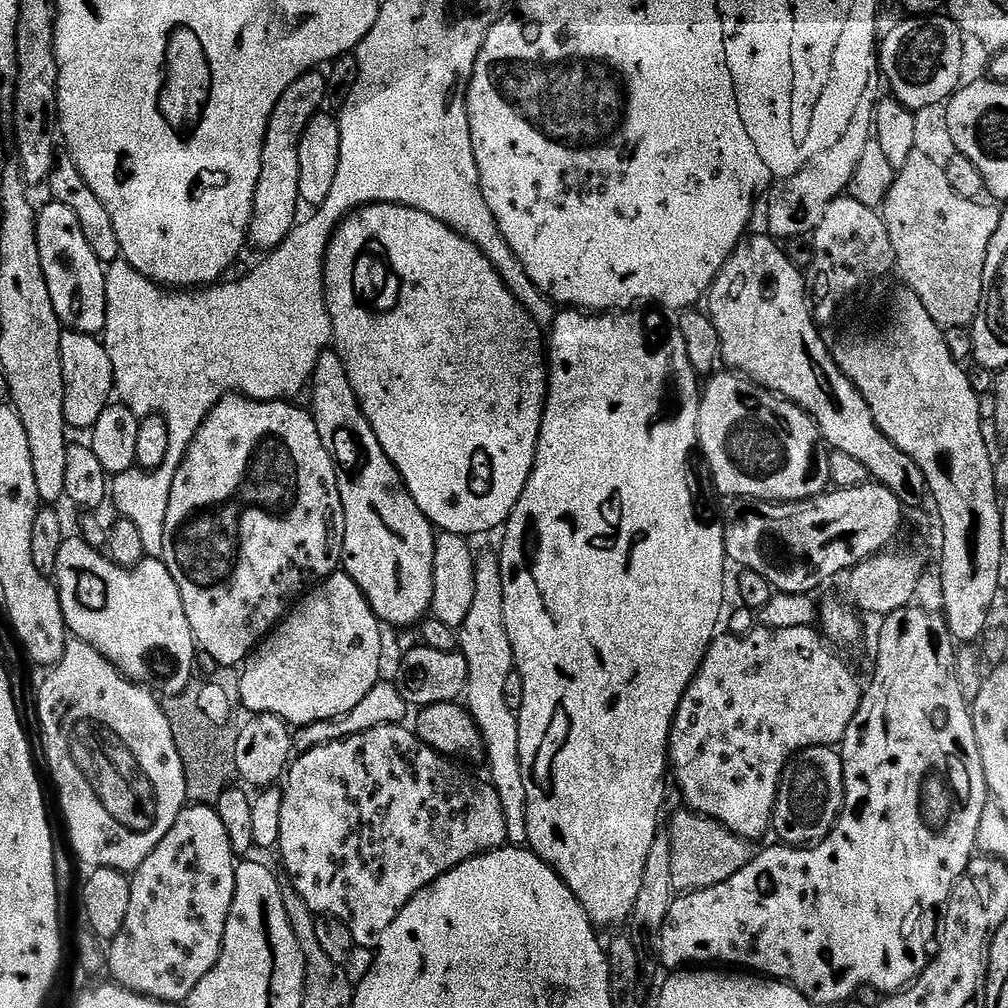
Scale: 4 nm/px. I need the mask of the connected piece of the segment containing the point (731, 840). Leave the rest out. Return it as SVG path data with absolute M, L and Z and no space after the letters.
M691 810L683 811L673 814L670 831L672 887L677 893L687 894L718 886L734 878L738 870L751 862L754 848L744 837L734 834L709 816L701 816Z

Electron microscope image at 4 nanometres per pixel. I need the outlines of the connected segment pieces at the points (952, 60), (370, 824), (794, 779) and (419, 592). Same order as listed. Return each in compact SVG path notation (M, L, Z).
M944 14L904 18L878 44L880 71L887 90L906 109L944 104L961 87L966 37L955 20Z
M387 724L378 726L374 730L359 732L345 740L336 740L333 744L323 744L309 752L301 752L291 761L283 781L281 814L281 836L278 853L284 859L284 868L288 871L291 887L312 908L313 913L321 916L342 918L346 926L350 926L350 934L354 934L357 948L379 949L382 934L386 934L390 922L398 918L398 914L412 899L426 886L430 886L440 876L473 860L475 856L482 856L485 852L495 852L505 847L508 835L506 834L506 814L502 810L502 802L498 798L495 788L487 779L475 780L468 772L463 772L447 755L436 752L426 742L419 739L411 727L404 724Z
M835 747L808 748L797 752L780 779L780 789L776 795L776 805L772 815L771 831L781 836L783 843L788 846L811 846L825 840L834 830L844 808L844 764L840 761L840 753Z
M327 350L320 355L312 371L310 387L310 411L316 419L318 438L322 438L322 446L326 446L332 461L336 463L338 494L342 498L342 510L346 514L343 571L347 572L350 578L354 578L354 582L370 602L374 614L385 625L393 624L397 630L407 629L407 624L419 625L429 615L432 606L437 529L432 527L426 514L418 510L418 502L414 502L410 490L404 485L400 471L382 450L370 422L356 403L356 395L350 386L346 366L335 350Z

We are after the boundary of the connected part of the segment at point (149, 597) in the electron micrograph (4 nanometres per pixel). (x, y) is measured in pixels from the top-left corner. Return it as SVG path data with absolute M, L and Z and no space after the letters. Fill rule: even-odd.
M72 534L58 550L54 583L60 593L64 621L75 639L98 650L125 678L144 685L161 697L177 696L186 691L194 679L192 663L198 657L198 645L192 636L190 622L186 622L182 594L178 594L178 586L163 559L145 558L129 570L116 564L103 551L92 549L79 535Z

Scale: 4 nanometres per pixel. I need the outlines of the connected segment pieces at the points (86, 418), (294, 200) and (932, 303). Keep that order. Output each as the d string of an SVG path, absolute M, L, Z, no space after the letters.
M71 330L61 331L60 361L64 383L64 423L69 429L91 430L98 414L107 408L114 396L110 354L96 336Z
M313 70L294 81L286 94L282 94L278 106L274 106L274 114L270 114L262 146L262 170L254 194L252 221L248 227L247 243L251 247L253 244L256 248L264 248L263 250L277 248L298 223L296 207L301 207L302 204L298 190L298 146L310 118L314 118L325 103L327 82L320 74Z
M914 151L897 171L894 186L890 186L890 194L882 205L884 225L896 255L895 271L900 271L901 278L908 283L905 284L907 291L918 294L922 306L926 306L926 314L930 314L936 325L945 330L967 329L976 320L980 309L986 254L990 238L994 238L998 230L1001 213L999 207L982 203L979 199L967 200L956 194L950 186L945 168L926 158L926 154Z

